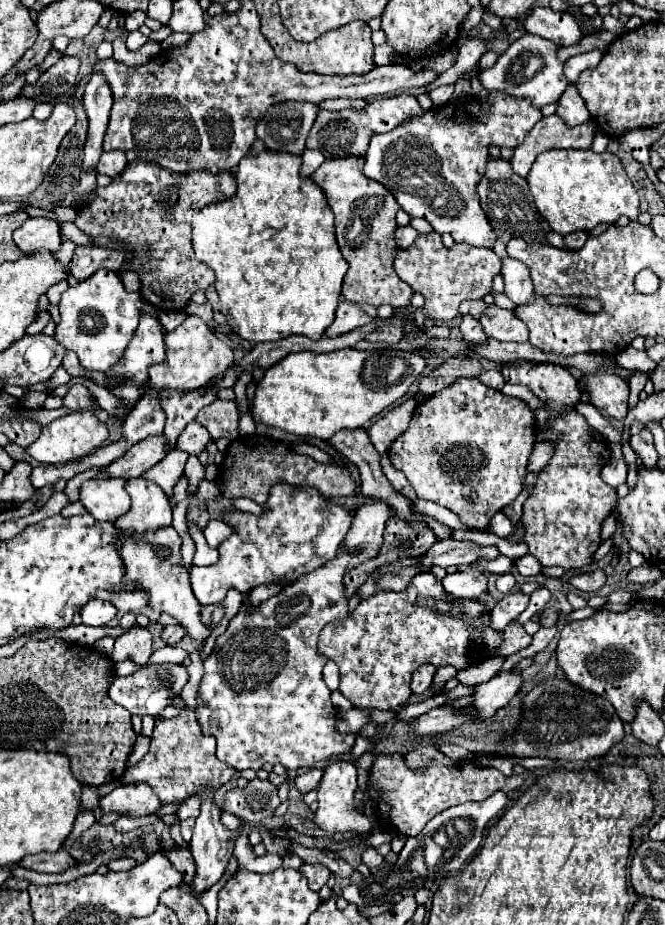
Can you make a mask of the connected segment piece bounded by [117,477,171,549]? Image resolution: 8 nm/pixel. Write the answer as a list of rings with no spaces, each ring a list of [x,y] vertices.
[[[141,477],[127,479],[125,487],[131,495],[131,511],[121,517],[121,539],[117,539],[117,549],[121,547],[123,539],[133,533],[145,533],[149,529],[171,525],[171,505],[163,493],[163,489]]]

